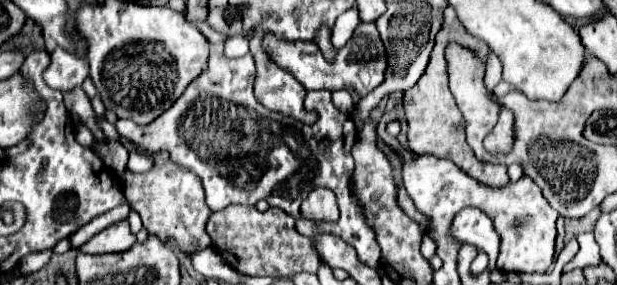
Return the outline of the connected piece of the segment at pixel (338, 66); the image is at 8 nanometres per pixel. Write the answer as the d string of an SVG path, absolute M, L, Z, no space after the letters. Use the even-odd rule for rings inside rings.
M361 22L355 28L355 34L351 36L349 44L345 44L339 50L339 56L335 56L333 62L327 62L321 54L321 50L317 50L317 44L313 42L283 42L279 38L273 38L273 34L265 36L263 46L269 50L271 58L285 68L287 72L291 72L307 90L339 90L339 88L351 88L357 92L357 96L367 96L373 88L377 88L377 84L381 84L385 80L385 70L387 70L387 52L385 46L381 42L381 36L377 32L377 26L365 24ZM365 70L369 74L369 82L363 84L359 78L359 72Z

